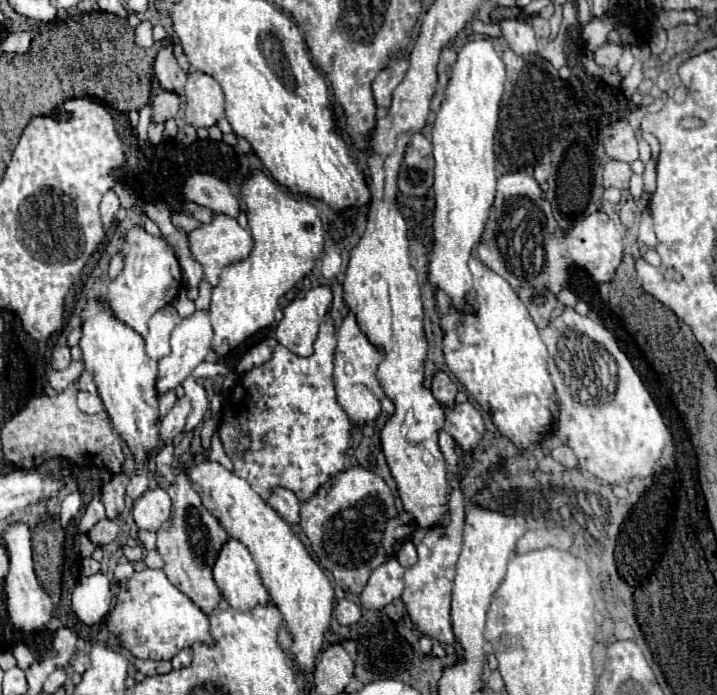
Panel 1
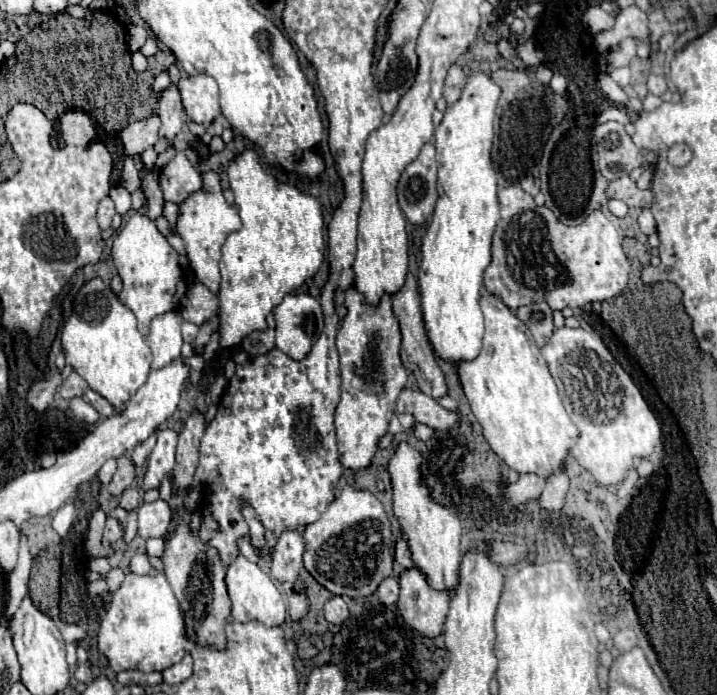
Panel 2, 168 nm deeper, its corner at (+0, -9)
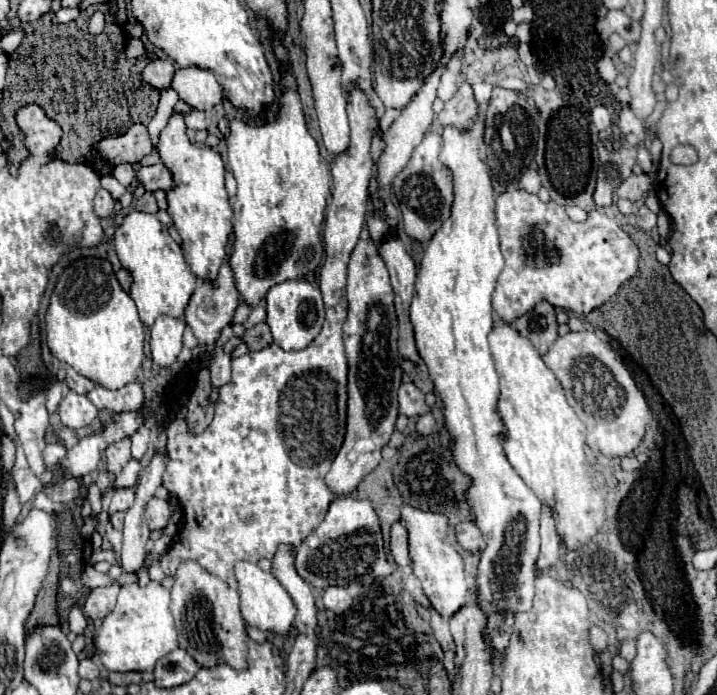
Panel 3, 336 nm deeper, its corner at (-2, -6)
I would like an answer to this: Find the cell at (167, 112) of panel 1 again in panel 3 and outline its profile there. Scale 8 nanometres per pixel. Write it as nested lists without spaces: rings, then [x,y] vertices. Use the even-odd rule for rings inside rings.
[[[132,125],[124,135],[102,139],[98,143],[98,153],[108,165],[138,163],[152,151],[152,143],[144,125]]]

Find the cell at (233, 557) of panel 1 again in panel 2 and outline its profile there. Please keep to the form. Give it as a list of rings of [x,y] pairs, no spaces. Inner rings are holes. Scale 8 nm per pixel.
[[[238,556],[226,570],[226,586],[232,600],[232,618],[236,622],[250,622],[260,620],[264,626],[278,626],[286,620],[286,606],[282,600],[282,594],[274,586],[272,578],[266,570],[258,568],[258,564],[246,560],[244,556]]]

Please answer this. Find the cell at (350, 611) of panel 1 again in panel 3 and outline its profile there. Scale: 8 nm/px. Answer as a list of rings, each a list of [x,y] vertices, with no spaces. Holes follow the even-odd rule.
[[[328,587],[324,591],[324,607],[334,613],[344,613],[352,605],[352,597],[344,587]]]

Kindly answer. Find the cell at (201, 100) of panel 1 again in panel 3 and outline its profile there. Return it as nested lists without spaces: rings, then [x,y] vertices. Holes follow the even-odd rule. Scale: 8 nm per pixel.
[[[200,67],[176,69],[172,77],[172,89],[182,101],[200,111],[210,111],[214,105],[222,103],[222,87],[216,75]]]

